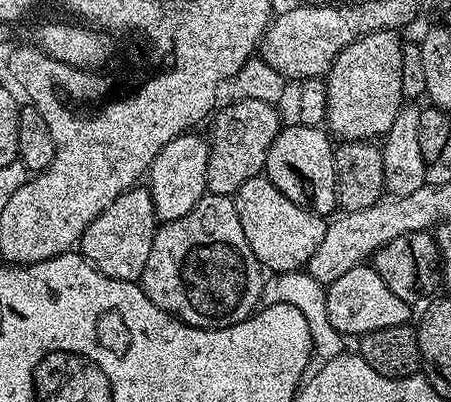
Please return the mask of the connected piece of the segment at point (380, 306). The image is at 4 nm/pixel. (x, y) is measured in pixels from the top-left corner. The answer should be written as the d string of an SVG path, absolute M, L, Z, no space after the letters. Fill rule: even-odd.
M371 265L347 269L347 273L339 277L339 281L328 284L325 289L325 304L327 323L341 335L360 337L375 329L404 327L410 322L410 304L405 303L403 297L395 297L395 293L387 289L383 277L379 277L379 273Z

